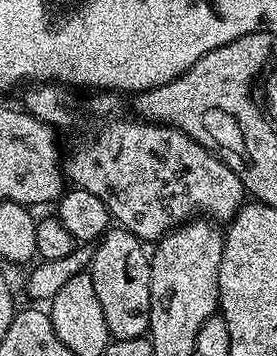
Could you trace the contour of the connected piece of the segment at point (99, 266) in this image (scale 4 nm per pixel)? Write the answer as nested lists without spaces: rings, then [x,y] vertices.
[[[120,226],[110,227],[93,248],[93,259],[87,271],[91,282],[95,282],[95,294],[99,298],[99,306],[103,306],[103,319],[107,321],[107,330],[113,340],[139,338],[149,331],[151,256],[145,248],[142,241]]]

